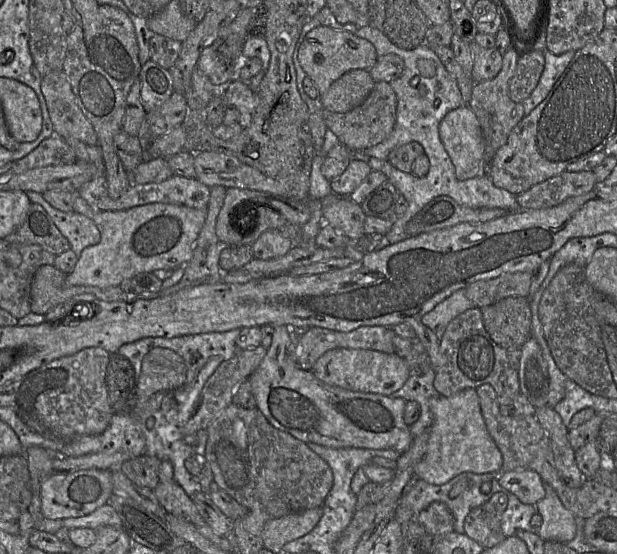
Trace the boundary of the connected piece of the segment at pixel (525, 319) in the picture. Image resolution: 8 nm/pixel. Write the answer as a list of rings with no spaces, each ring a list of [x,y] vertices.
[[[506,297],[481,309],[486,331],[502,348],[520,349],[531,336],[532,312],[528,297]]]

